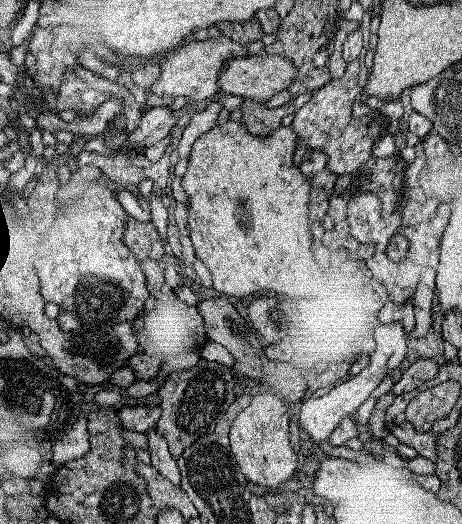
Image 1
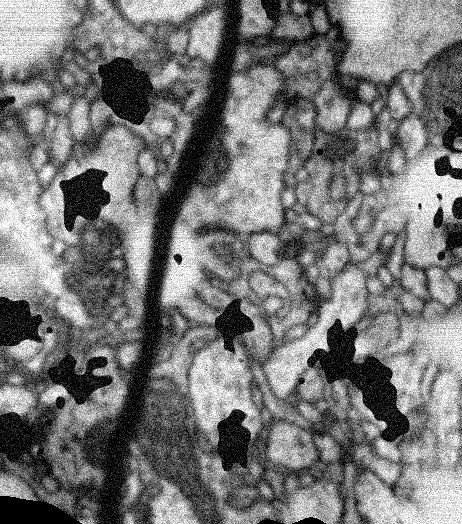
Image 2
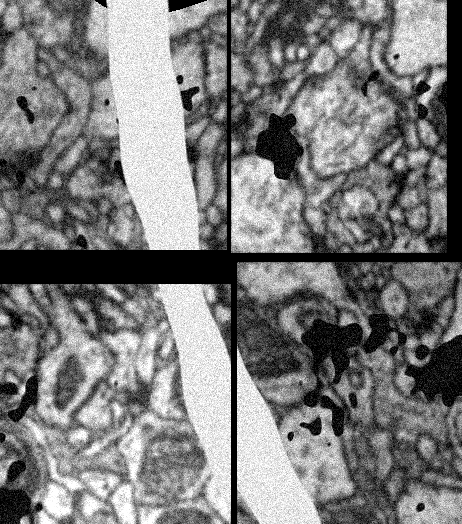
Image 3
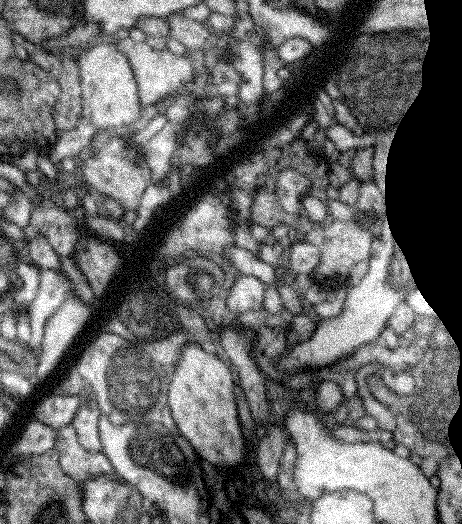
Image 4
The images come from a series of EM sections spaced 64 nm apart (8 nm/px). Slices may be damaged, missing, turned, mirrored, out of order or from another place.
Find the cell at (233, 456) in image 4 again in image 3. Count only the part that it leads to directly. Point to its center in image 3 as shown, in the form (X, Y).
(308, 453)

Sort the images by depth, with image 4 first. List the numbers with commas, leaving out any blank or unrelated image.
4, 3, 1, 2

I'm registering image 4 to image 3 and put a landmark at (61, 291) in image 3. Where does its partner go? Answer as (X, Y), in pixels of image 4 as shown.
(65, 245)

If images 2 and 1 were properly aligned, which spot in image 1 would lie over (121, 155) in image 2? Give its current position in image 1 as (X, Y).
(107, 204)

